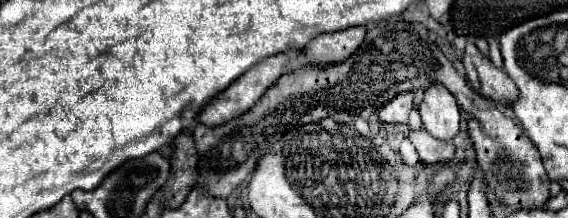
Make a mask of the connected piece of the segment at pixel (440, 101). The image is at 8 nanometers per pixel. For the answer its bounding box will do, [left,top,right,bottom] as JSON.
[419,83,459,141]

